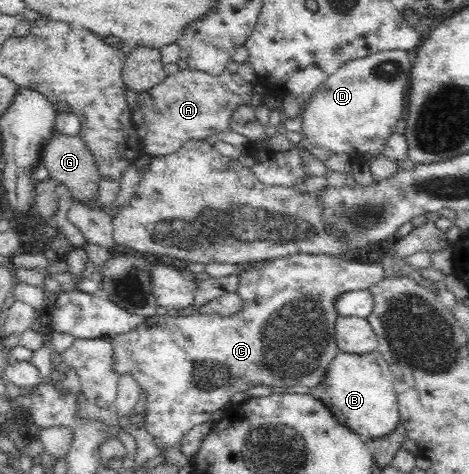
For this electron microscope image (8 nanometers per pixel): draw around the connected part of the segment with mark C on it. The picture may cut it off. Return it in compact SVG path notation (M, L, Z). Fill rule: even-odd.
M384 240L360 250L351 249L339 257L300 253L256 263L239 273L236 292L243 299L241 312L228 316L216 312L146 316L136 329L112 337L113 370L119 375L129 373L146 393L143 427L154 438L156 447L179 449L182 437L190 429L212 420L212 413L224 408L232 395L246 392L250 386L284 387L282 391L288 391L294 385L311 389L322 382L326 367L340 350L335 340L337 297L349 291L369 289L384 279L381 261L391 249L388 240Z

